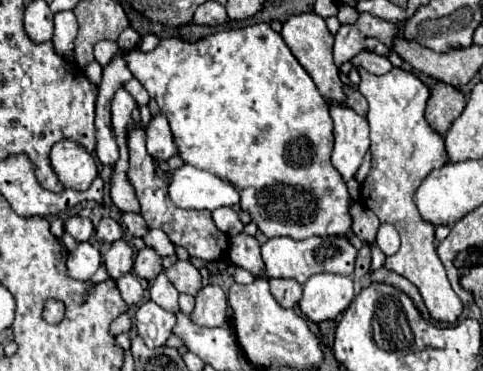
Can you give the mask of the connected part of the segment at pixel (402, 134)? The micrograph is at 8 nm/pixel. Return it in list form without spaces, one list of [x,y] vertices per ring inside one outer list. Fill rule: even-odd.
[[[393,67],[389,73],[385,75],[373,75],[365,69],[357,69],[359,75],[361,75],[361,83],[359,83],[359,91],[361,95],[369,101],[369,113],[367,113],[367,121],[371,125],[371,153],[373,153],[373,165],[371,165],[371,171],[369,175],[365,177],[363,181],[363,187],[361,187],[361,201],[365,207],[369,207],[381,223],[391,223],[399,235],[401,235],[401,249],[393,255],[393,257],[387,257],[385,261],[385,267],[389,271],[395,271],[399,273],[401,277],[409,279],[421,293],[423,297],[423,303],[429,311],[429,315],[435,319],[435,321],[443,321],[443,323],[455,323],[463,311],[463,305],[461,305],[461,299],[453,293],[449,281],[447,281],[447,273],[445,273],[445,267],[443,263],[439,261],[437,257],[437,249],[435,249],[435,227],[433,225],[427,225],[421,217],[419,217],[419,211],[415,209],[415,203],[413,203],[413,191],[421,185],[421,181],[437,167],[443,167],[447,163],[447,151],[445,151],[445,141],[439,133],[435,133],[425,117],[423,117],[423,111],[425,111],[425,103],[429,99],[429,89],[427,85],[413,73],[405,71],[405,69],[399,69],[399,67]]]

